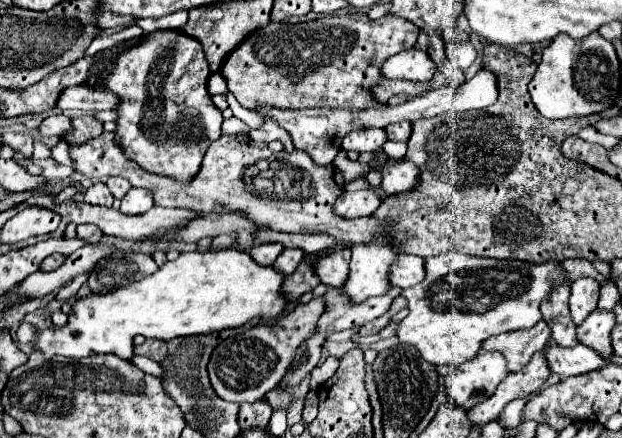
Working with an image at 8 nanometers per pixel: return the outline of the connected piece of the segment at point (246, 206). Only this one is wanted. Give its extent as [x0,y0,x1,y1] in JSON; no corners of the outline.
[69,131,403,253]

